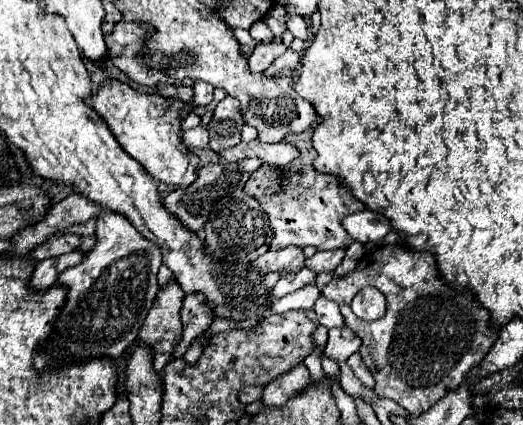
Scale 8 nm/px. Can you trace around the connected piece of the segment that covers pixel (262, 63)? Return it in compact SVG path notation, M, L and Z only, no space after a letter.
M272 42L258 44L254 48L254 52L250 54L250 58L248 58L250 70L252 72L264 72L274 62L274 58L280 56L284 50L286 50L286 46L282 42L276 42L276 44L272 44Z

